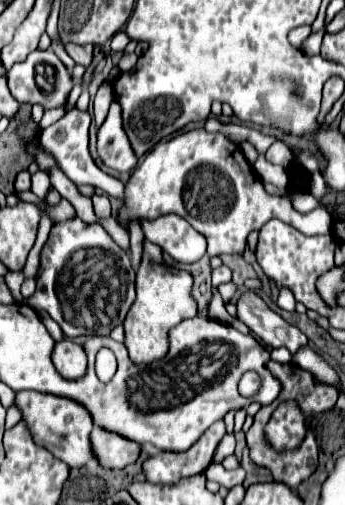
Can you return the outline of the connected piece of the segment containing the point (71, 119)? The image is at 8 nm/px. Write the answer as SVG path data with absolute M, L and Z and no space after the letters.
M73 108L71 112L67 112L61 120L57 120L55 124L51 124L49 128L45 128L41 132L41 146L57 160L59 168L75 182L75 184L91 184L95 188L101 188L103 192L107 192L109 196L115 196L119 200L123 200L125 196L125 184L109 174L105 174L91 158L89 154L89 122L91 116L89 112L81 112L77 108Z

